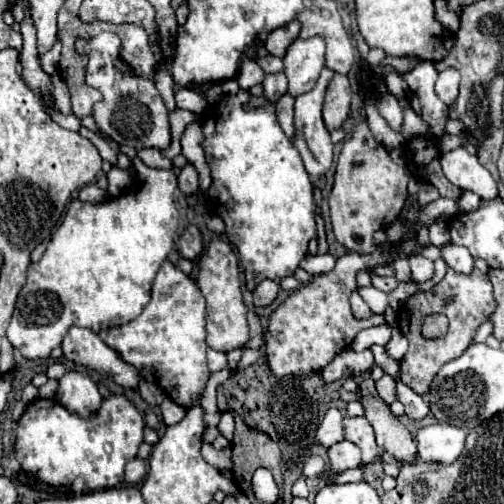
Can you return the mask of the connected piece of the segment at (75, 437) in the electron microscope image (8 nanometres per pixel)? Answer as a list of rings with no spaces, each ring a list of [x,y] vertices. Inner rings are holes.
[[[110,395],[102,399],[100,409],[90,417],[78,417],[54,399],[34,399],[18,421],[14,451],[22,469],[36,475],[48,485],[68,485],[74,491],[98,491],[112,489],[124,479],[124,465],[138,455],[138,447],[144,441],[144,415],[124,395]]]

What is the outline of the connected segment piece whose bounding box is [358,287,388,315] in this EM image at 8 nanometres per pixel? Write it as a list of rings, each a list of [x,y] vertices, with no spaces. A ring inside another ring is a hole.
[[[366,287],[366,289],[358,289],[358,293],[362,295],[362,299],[370,305],[370,309],[372,309],[374,313],[384,315],[384,311],[386,311],[386,307],[388,307],[388,305],[386,305],[386,293],[384,293],[384,291]]]

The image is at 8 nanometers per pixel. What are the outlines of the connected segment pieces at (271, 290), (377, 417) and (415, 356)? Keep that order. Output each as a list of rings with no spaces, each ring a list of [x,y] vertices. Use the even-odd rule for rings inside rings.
[[[264,279],[254,289],[254,305],[256,307],[266,307],[276,299],[276,295],[278,295],[278,283],[274,283],[270,279]]]
[[[368,373],[362,375],[360,381],[360,403],[364,407],[364,417],[372,425],[376,433],[376,443],[380,449],[388,451],[398,459],[398,463],[412,463],[416,459],[416,439],[414,435],[400,423],[400,419],[390,411],[390,407],[380,399],[374,389],[374,381]]]
[[[448,269],[448,275],[436,287],[432,287],[430,291],[416,291],[412,297],[422,297],[422,303],[420,305],[418,303],[402,305],[398,311],[398,327],[404,333],[404,337],[410,341],[408,353],[400,359],[400,375],[398,377],[404,385],[408,385],[412,391],[422,395],[430,389],[430,383],[432,383],[434,375],[440,371],[440,367],[446,361],[460,357],[468,349],[476,329],[496,309],[496,301],[492,297],[490,279],[484,273],[480,273],[478,269],[474,269],[468,275]],[[430,313],[444,313],[450,319],[450,327],[442,335],[442,339],[424,339],[420,333],[422,321]]]

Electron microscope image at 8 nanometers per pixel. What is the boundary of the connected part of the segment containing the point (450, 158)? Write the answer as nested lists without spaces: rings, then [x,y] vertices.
[[[462,145],[442,155],[442,171],[448,177],[448,181],[460,187],[462,191],[474,191],[484,201],[498,197],[496,181],[492,179],[488,169],[482,167],[478,157],[470,155]]]

